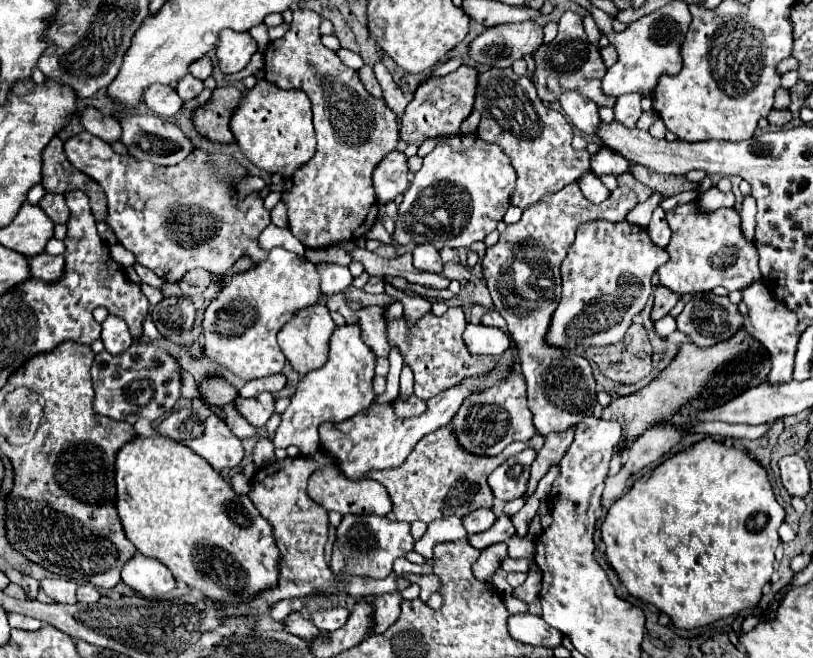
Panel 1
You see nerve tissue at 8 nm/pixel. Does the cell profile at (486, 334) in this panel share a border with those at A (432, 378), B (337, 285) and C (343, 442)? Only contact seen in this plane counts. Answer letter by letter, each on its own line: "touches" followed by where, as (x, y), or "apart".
A: touches (469, 350)
B: apart
C: touches (504, 351)

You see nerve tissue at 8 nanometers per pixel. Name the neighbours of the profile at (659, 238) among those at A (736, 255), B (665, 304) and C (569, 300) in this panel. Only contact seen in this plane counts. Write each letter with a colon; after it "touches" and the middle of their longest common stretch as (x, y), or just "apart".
A: touches (669, 229)
B: apart
C: touches (653, 241)

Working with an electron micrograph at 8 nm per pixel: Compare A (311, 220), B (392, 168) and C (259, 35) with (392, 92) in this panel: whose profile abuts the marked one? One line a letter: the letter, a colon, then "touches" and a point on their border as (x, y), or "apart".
A: touches (390, 109)
B: apart
C: apart

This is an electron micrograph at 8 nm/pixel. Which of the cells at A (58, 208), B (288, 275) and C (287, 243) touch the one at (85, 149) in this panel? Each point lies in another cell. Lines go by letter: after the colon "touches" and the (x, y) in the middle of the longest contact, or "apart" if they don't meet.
A: apart
B: touches (262, 262)
C: touches (257, 242)

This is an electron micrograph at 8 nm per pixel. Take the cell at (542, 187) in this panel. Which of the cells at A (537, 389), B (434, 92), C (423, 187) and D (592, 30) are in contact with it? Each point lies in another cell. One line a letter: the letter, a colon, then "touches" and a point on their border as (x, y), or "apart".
A: touches (549, 194)
B: touches (475, 92)
C: touches (509, 161)
D: apart

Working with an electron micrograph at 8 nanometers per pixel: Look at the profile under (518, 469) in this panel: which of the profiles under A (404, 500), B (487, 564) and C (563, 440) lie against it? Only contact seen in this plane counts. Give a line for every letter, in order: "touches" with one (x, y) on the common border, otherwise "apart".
A: touches (495, 469)
B: apart
C: touches (530, 473)

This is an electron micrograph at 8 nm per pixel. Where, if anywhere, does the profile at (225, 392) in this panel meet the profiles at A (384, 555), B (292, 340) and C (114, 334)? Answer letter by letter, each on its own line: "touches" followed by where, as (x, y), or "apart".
A: apart
B: apart
C: apart

